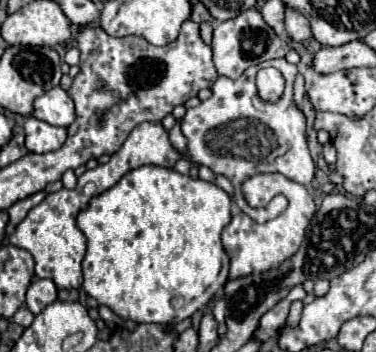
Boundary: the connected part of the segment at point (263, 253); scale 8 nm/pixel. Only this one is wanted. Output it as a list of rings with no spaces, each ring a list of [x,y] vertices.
[[[288,182],[288,208],[264,222],[258,224],[252,218],[248,218],[248,214],[234,214],[230,224],[222,230],[222,246],[226,242],[226,254],[230,256],[230,280],[236,280],[240,276],[248,276],[248,274],[260,274],[260,272],[268,272],[274,270],[276,266],[280,266],[284,260],[288,260],[292,254],[296,254],[296,250],[300,248],[306,228],[310,224],[310,218],[314,216],[314,198],[312,194],[296,182]]]

